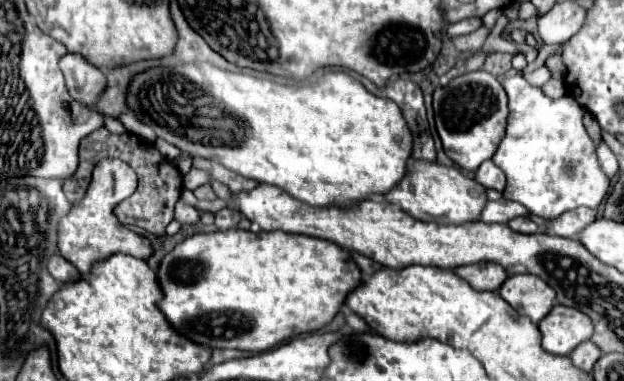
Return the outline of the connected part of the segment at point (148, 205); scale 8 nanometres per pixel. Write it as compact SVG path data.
M99 128L99 130L91 132L91 134L87 134L81 140L81 146L79 146L79 166L77 166L77 170L75 170L75 174L71 178L63 180L63 194L67 196L67 200L71 204L79 202L81 186L89 186L91 172L93 172L93 168L97 166L97 162L101 158L121 158L123 162L127 162L135 170L135 174L139 178L139 186L137 186L135 194L129 196L125 202L115 206L115 216L119 218L119 222L123 226L139 226L139 228L143 228L143 230L147 230L151 234L163 236L165 234L165 226L173 220L173 206L179 200L181 190L183 190L181 172L175 168L175 164L165 160L155 150L155 146L151 142L143 140L137 134L125 132L121 136L115 136L107 128Z

